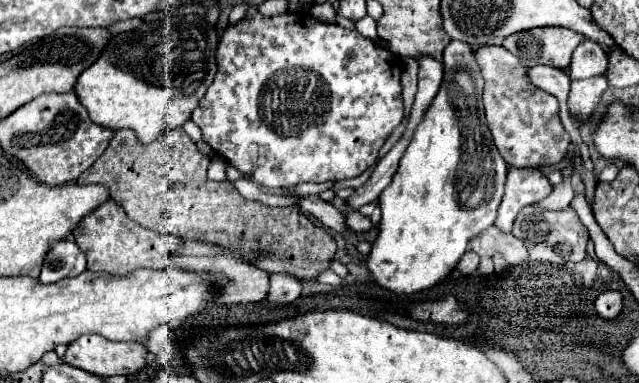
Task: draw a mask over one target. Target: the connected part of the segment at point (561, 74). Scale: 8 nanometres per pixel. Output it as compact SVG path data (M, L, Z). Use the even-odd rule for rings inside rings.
M534 66L534 68L528 68L526 76L530 78L530 82L556 96L558 102L560 102L560 120L562 120L562 126L568 130L568 134L572 136L572 142L574 144L580 144L582 138L578 134L578 130L572 126L572 120L570 120L570 112L568 112L568 92L570 92L570 78L564 70L558 70L558 68L552 68L552 66Z

